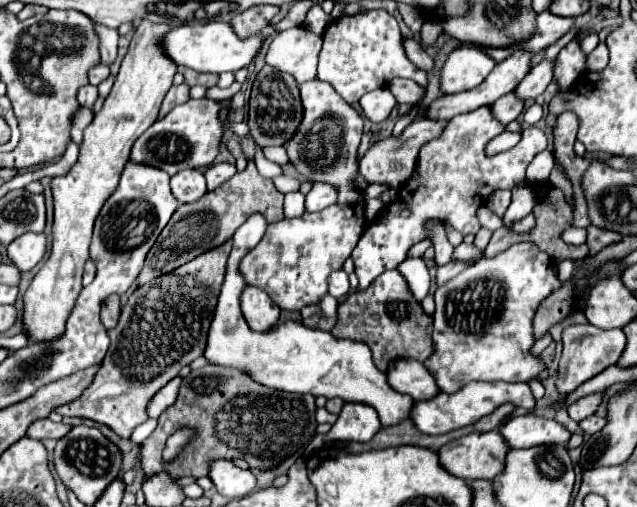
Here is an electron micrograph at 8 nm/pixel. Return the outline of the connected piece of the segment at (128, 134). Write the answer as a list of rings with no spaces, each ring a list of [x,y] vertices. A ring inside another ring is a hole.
[[[142,20],[138,24],[102,110],[94,114],[92,124],[84,130],[76,164],[64,176],[52,178],[52,248],[48,260],[24,292],[22,330],[30,342],[52,342],[64,334],[70,310],[74,308],[82,290],[82,270],[88,260],[88,246],[98,210],[104,206],[110,194],[114,194],[120,174],[130,158],[130,146],[146,128],[156,122],[162,98],[172,86],[172,78],[176,74],[174,62],[170,62],[170,58],[158,50],[158,38],[166,30],[170,30],[170,24],[154,24],[150,20]]]

